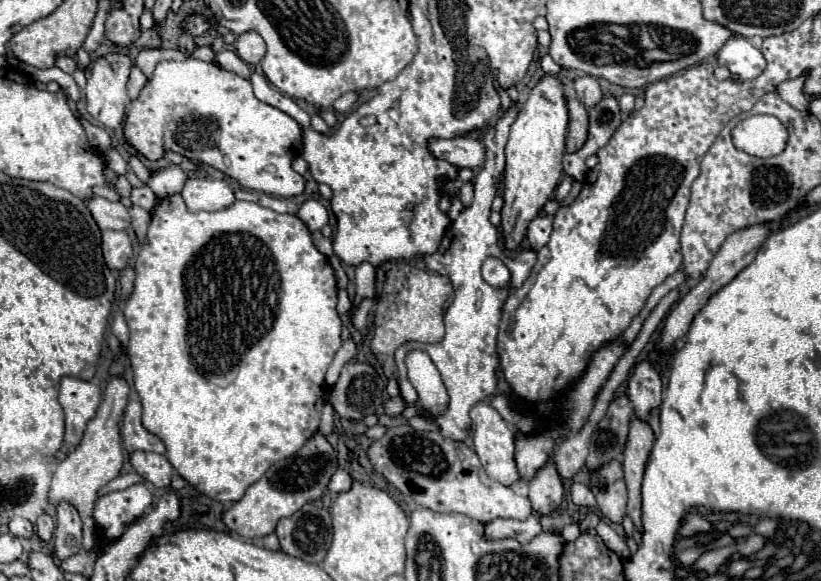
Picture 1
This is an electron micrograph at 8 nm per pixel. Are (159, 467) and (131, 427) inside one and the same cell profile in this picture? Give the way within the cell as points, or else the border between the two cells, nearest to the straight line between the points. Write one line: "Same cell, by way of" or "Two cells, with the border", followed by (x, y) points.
Two cells, with the border (127, 454), (141, 450), (144, 452), (155, 452), (156, 454), (165, 455)

